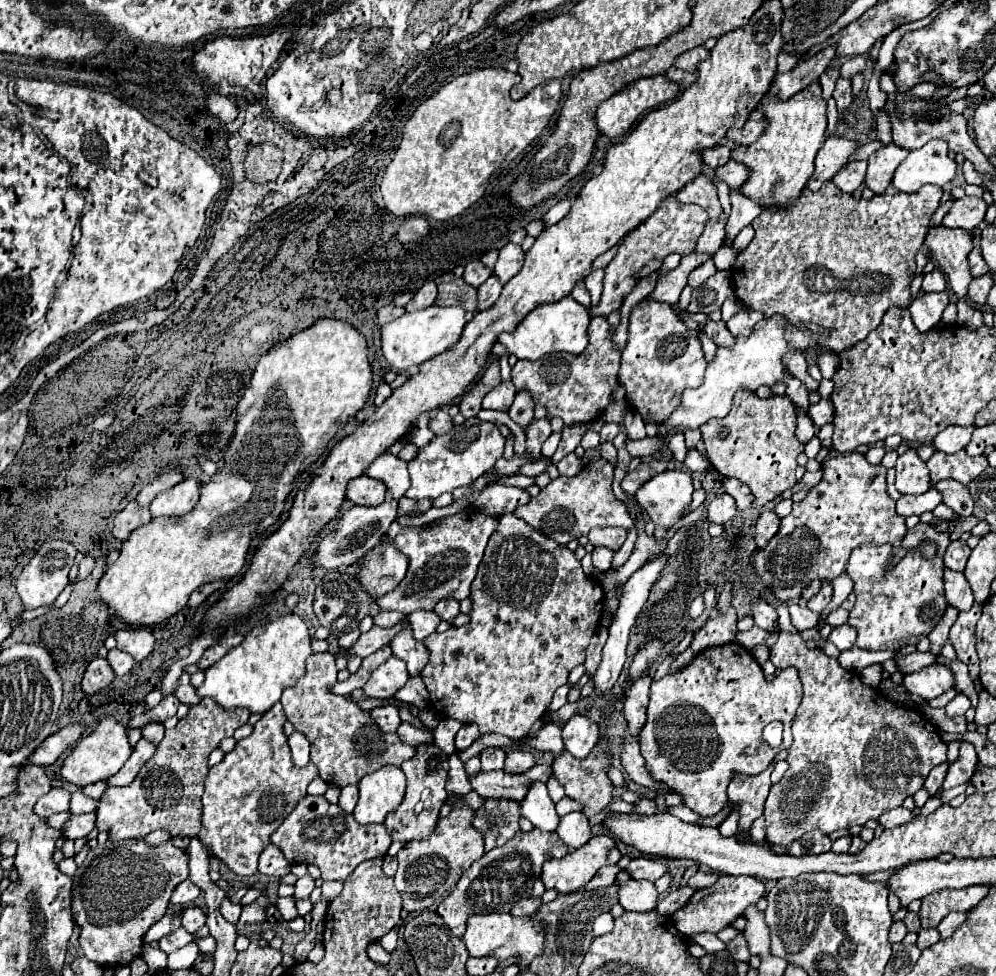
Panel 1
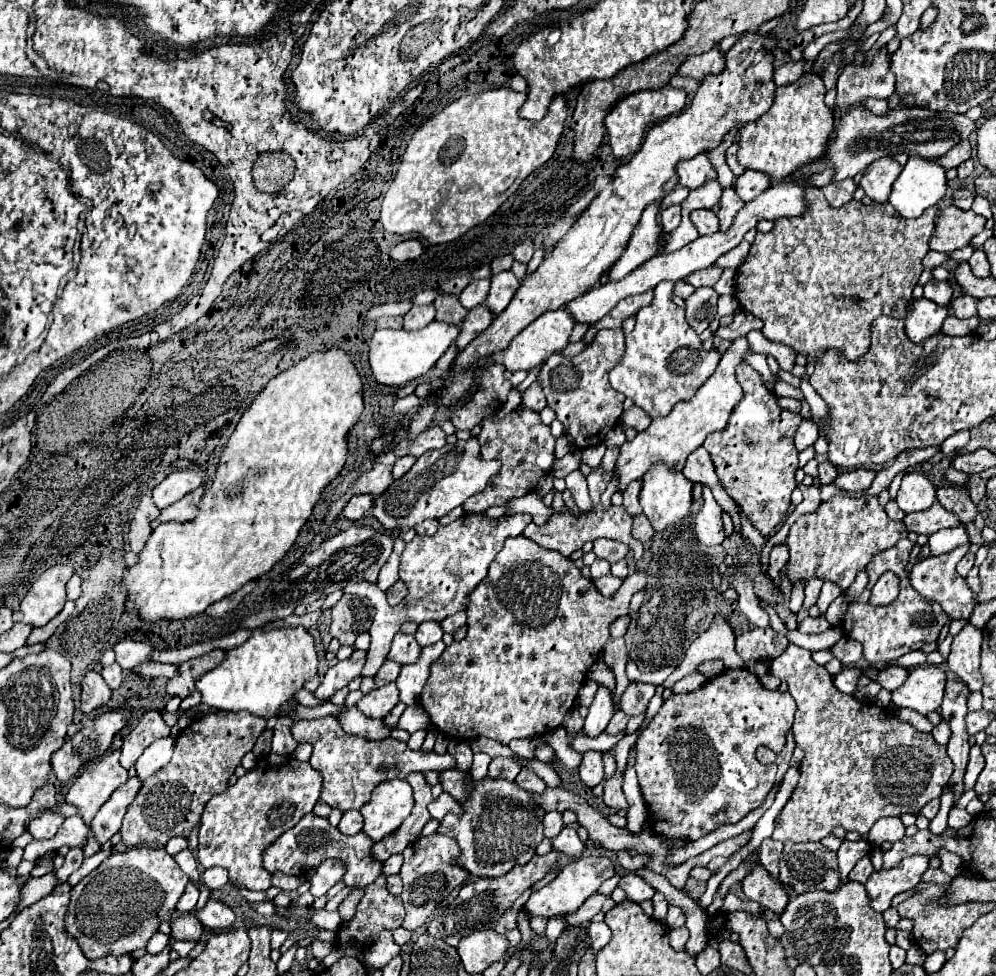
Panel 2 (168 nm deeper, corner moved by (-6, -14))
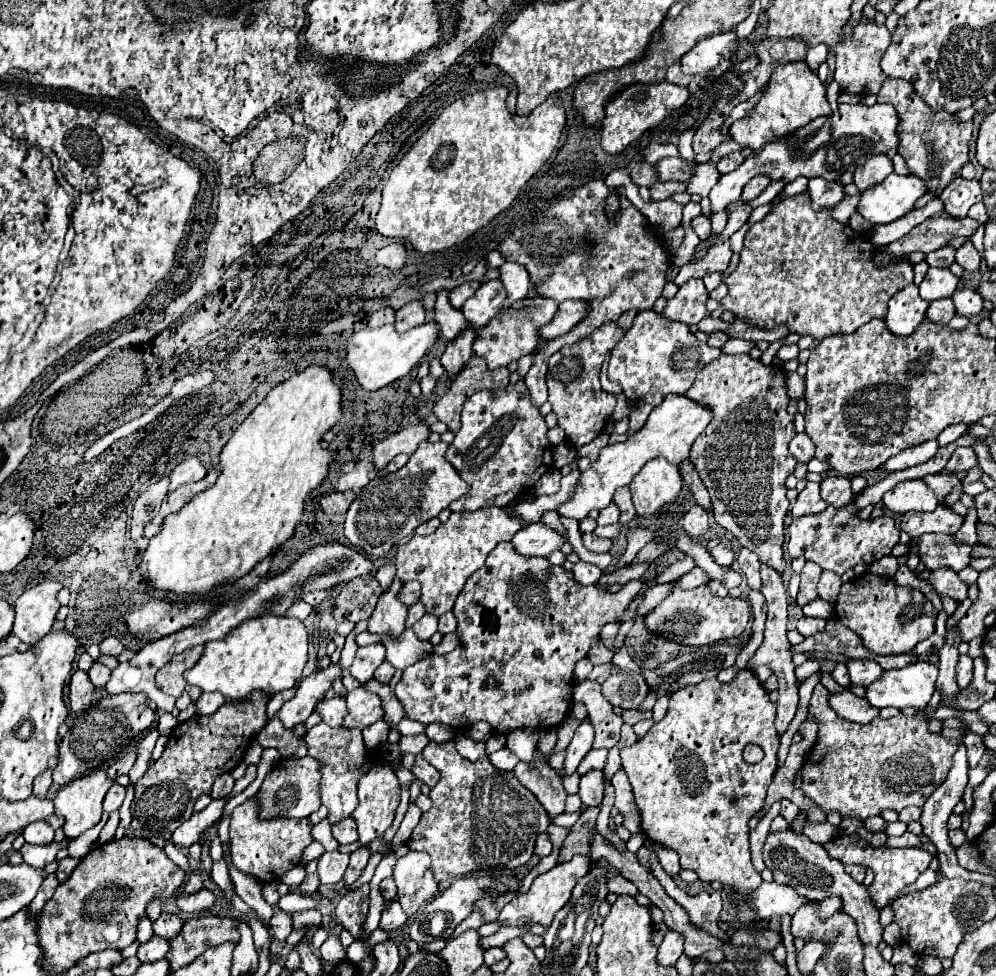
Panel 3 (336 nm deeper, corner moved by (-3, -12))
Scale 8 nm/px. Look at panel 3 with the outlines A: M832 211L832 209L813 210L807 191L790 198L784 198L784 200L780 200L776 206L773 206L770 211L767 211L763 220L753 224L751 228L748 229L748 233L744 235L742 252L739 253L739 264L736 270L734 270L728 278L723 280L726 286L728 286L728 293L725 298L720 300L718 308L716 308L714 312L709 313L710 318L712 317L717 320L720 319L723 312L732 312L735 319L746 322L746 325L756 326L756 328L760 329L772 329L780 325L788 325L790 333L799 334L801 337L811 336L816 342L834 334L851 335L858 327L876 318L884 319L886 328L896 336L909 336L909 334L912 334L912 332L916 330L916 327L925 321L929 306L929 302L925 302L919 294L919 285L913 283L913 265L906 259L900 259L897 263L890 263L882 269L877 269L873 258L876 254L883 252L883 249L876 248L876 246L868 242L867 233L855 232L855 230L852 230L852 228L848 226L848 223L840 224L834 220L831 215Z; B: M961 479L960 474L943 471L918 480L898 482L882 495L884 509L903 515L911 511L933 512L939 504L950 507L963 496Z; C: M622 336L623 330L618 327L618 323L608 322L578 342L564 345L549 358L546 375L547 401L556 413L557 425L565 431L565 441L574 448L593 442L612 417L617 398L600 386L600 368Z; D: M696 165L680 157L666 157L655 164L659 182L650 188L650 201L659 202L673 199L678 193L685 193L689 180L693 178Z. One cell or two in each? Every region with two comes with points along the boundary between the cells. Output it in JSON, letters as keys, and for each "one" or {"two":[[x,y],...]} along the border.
{"A":{"two":[[912,283],[900,289],[887,302],[887,310],[883,318]]},"B":{"two":[[921,478],[931,491],[939,503]]},"C":"one","D":{"two":[[659,181],[676,180],[687,183]]}}

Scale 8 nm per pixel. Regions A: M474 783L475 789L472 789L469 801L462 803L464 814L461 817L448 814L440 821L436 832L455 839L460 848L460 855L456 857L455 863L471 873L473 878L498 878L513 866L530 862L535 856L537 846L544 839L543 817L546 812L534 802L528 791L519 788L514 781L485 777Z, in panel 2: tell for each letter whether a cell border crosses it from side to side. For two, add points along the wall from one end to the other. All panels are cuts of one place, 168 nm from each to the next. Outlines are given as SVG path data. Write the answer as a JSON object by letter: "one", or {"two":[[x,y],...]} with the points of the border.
{"A":"one"}

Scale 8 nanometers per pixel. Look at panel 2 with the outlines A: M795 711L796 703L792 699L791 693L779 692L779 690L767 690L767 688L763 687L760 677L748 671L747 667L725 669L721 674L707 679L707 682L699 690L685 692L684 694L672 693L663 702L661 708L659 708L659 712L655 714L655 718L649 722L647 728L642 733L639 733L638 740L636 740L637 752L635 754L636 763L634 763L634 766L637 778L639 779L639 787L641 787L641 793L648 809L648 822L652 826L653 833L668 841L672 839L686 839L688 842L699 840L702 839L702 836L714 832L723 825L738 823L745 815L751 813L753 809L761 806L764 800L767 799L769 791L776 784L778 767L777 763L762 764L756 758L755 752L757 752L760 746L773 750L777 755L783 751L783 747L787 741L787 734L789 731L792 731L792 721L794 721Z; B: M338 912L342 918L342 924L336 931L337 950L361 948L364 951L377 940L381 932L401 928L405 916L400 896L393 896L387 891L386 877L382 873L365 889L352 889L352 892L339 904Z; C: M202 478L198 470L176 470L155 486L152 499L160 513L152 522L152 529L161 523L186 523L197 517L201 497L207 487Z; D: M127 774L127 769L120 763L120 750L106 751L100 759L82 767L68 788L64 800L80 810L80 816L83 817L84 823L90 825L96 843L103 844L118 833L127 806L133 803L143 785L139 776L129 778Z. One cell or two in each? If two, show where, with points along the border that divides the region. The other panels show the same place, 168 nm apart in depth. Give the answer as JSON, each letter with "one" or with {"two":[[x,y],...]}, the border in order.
{"A":"one","B":{"two":[[363,889],[354,913],[348,919],[342,921]]},"C":{"two":[[204,484],[199,485],[176,501],[160,509]]},"D":{"two":[[129,778],[100,806],[92,817],[90,824]]}}

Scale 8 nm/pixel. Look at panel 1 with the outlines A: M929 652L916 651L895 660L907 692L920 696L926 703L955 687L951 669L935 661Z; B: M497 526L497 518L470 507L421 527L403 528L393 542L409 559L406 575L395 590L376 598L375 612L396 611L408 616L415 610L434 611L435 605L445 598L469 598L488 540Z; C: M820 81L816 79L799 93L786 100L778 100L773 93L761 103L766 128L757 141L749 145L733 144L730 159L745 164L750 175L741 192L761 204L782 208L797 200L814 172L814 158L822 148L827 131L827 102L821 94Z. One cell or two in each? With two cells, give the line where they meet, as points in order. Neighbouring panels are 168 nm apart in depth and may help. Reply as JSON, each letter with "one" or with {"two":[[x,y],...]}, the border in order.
{"A":{"two":[[934,661],[918,669],[903,675]]},"B":"one","C":"one"}

